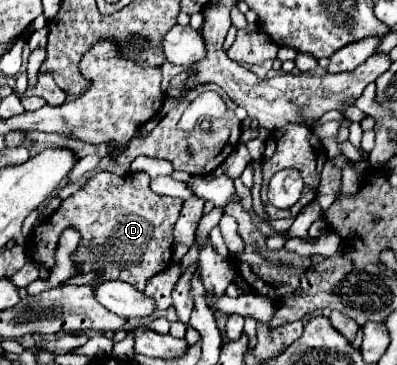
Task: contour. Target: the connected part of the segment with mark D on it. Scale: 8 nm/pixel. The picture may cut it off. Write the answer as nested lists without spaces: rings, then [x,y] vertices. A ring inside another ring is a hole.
[[[97,172],[91,176],[81,190],[61,202],[59,210],[41,220],[27,240],[27,254],[31,260],[43,264],[47,270],[53,268],[53,254],[61,238],[61,230],[75,228],[81,234],[81,246],[73,260],[81,266],[81,274],[89,270],[101,272],[101,280],[123,280],[133,288],[143,290],[147,280],[173,262],[173,226],[179,218],[183,200],[153,194],[149,188],[149,176],[143,172],[117,176],[111,172]],[[109,246],[107,254],[103,248]],[[111,256],[113,262],[103,260]]]

